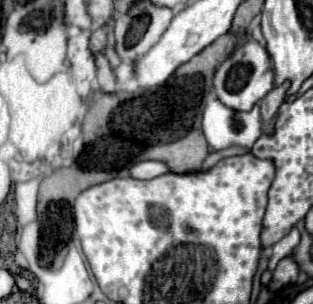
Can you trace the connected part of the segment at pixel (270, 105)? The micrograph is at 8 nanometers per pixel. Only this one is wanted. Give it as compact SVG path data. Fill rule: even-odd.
M277 85L277 87L273 87L263 99L261 99L261 103L259 103L259 107L261 107L261 117L263 117L263 123L265 123L265 127L263 127L263 131L271 131L271 123L273 123L273 119L275 119L275 115L277 115L277 109L279 109L279 105L283 103L283 99L285 99L285 91L287 91L287 87L285 85Z

